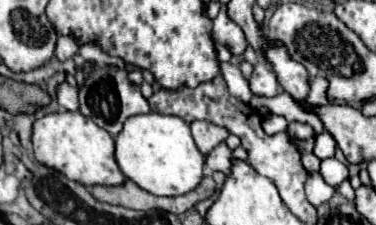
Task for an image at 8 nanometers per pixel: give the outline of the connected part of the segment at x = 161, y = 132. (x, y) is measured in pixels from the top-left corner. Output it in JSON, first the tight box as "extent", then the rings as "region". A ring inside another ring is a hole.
{"extent":[116,112,204,196],"region":[[[148,112],[148,114],[138,114],[132,116],[124,122],[122,132],[116,136],[116,162],[118,168],[126,178],[136,182],[142,190],[156,194],[156,196],[180,196],[198,186],[202,180],[202,170],[204,170],[204,156],[194,144],[194,138],[190,136],[190,126],[180,120],[178,116],[166,116],[158,112]]]}

